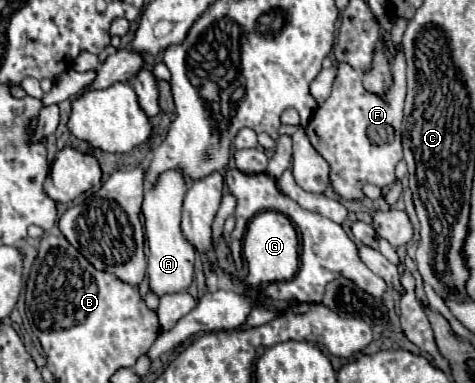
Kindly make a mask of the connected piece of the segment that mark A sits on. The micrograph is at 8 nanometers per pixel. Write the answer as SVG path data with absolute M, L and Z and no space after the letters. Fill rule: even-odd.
M166 171L160 175L158 183L146 191L142 213L146 217L146 239L148 239L148 281L150 291L158 297L164 297L168 293L182 293L190 287L192 275L194 275L194 259L196 253L182 239L180 231L180 215L182 215L182 201L186 195L186 179L178 175L178 171Z

